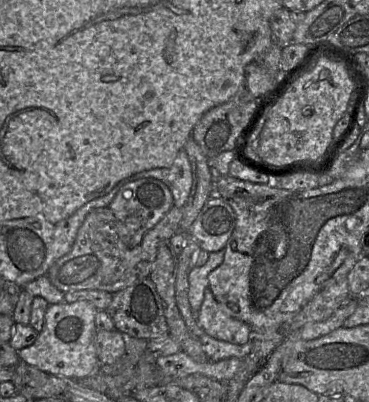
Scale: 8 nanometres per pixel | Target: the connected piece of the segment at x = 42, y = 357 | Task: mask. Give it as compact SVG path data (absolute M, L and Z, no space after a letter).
M86 300L49 304L36 341L18 351L20 361L51 375L73 380L81 380L98 372L101 364L94 346L96 313L96 307Z

